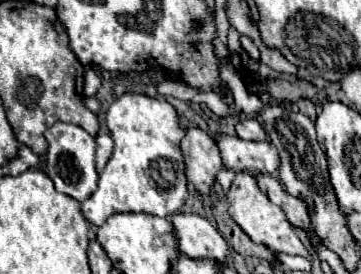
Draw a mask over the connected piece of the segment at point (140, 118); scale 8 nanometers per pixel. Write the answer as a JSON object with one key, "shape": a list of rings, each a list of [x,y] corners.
{"shape":[[[125,92],[117,96],[117,100],[109,106],[107,128],[115,140],[115,148],[113,148],[111,160],[107,162],[105,170],[99,176],[97,190],[81,206],[85,218],[91,224],[101,226],[115,212],[147,212],[153,216],[171,216],[179,212],[187,200],[187,180],[185,180],[183,152],[179,146],[181,138],[185,136],[185,128],[181,128],[177,110],[167,100]]]}

